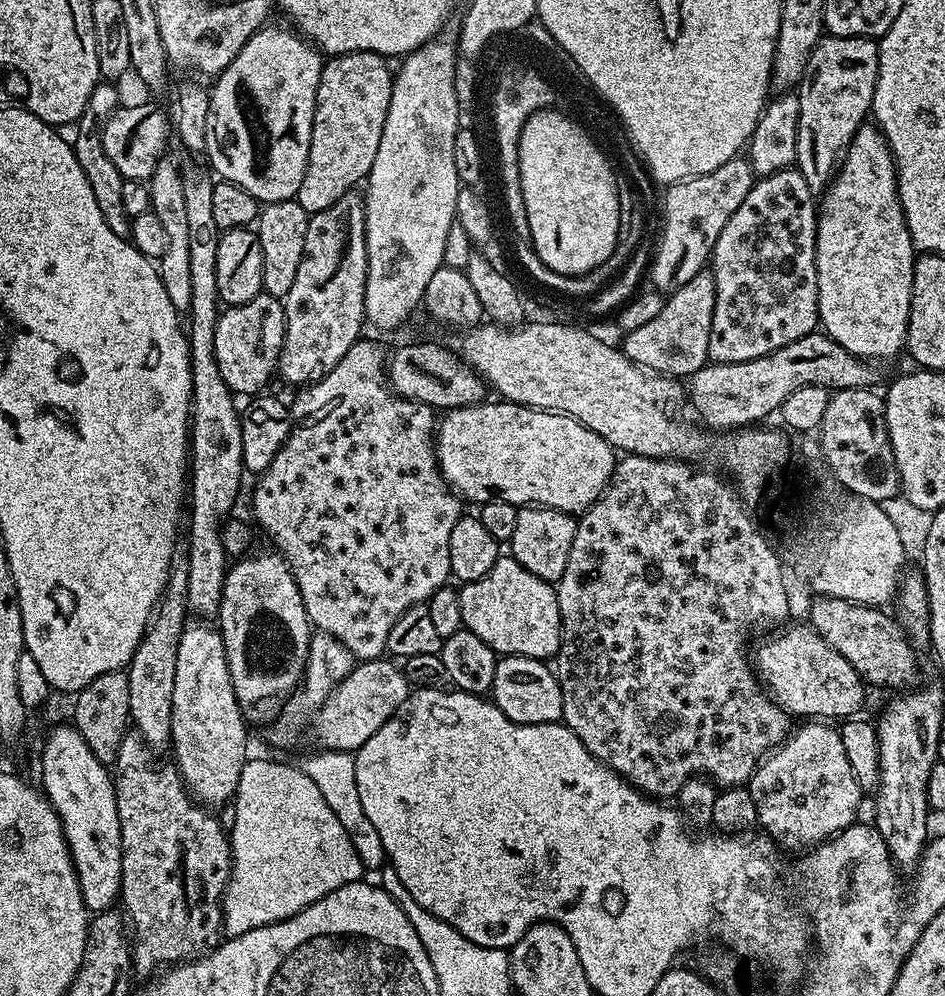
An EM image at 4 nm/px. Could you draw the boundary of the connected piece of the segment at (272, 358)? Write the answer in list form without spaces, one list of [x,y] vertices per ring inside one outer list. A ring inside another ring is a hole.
[[[261,294],[250,298],[250,302],[245,304],[225,307],[217,315],[212,354],[222,374],[222,382],[226,382],[233,394],[240,395],[241,392],[244,398],[248,398],[267,389],[264,387],[267,386],[268,379],[274,376],[280,363],[285,334],[284,306],[275,296]]]

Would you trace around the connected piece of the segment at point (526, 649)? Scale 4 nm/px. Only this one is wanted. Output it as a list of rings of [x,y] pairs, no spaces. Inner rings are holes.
[[[511,554],[499,560],[482,578],[467,581],[459,589],[462,625],[501,657],[525,656],[551,661],[560,648],[560,611],[555,587],[530,574]]]

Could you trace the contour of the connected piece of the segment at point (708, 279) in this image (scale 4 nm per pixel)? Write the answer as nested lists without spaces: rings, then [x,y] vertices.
[[[711,271],[694,274],[686,286],[671,293],[657,316],[646,326],[623,337],[622,351],[629,360],[652,374],[669,378],[687,378],[709,363],[710,322],[714,322],[714,294],[716,283]]]

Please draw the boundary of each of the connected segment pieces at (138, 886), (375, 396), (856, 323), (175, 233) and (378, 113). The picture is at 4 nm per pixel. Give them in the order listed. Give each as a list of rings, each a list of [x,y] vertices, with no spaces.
[[[129,734],[124,737],[124,741],[118,750],[116,763],[111,769],[112,784],[116,787],[116,805],[118,806],[118,822],[120,823],[120,837],[122,838],[122,878],[120,879],[119,899],[122,904],[124,900],[122,912],[130,925],[132,968],[135,971],[140,971],[144,978],[151,977],[153,973],[165,966],[175,966],[181,962],[198,960],[202,956],[207,956],[212,949],[217,948],[222,943],[221,900],[224,899],[224,890],[228,884],[228,877],[232,873],[232,845],[225,825],[223,828],[208,813],[211,811],[203,803],[193,799],[175,767],[164,768],[163,762],[152,760],[151,755],[153,756],[153,753],[148,745],[140,739],[139,735]]]
[[[361,338],[321,380],[314,380],[311,384],[301,387],[296,401],[291,401],[292,429],[274,462],[266,471],[259,473],[256,489],[252,492],[252,512],[258,523],[264,527],[264,532],[273,540],[275,551],[279,552],[288,563],[288,569],[294,574],[298,590],[302,594],[302,602],[306,606],[306,614],[313,629],[332,636],[357,661],[378,659],[385,655],[390,638],[390,630],[406,610],[415,604],[423,604],[435,592],[449,583],[452,576],[450,566],[450,533],[462,515],[461,497],[448,487],[440,469],[434,459],[434,425],[437,423],[437,413],[428,404],[419,404],[416,400],[402,398],[393,392],[386,371],[386,352],[379,348],[372,340]]]
[[[861,126],[818,206],[818,324],[824,335],[859,360],[881,362],[903,353],[917,255],[900,205],[896,164],[886,138],[875,126]]]
[[[171,159],[160,160],[155,167],[154,174],[148,181],[149,192],[151,194],[151,211],[158,216],[158,222],[165,231],[165,249],[158,261],[158,271],[166,294],[170,297],[170,302],[179,312],[190,310],[190,295],[192,295],[190,285],[190,242],[189,226],[187,223],[186,200],[183,197],[183,175],[170,162]]]
[[[347,52],[345,56],[331,57],[325,63],[322,78],[318,82],[306,174],[294,197],[310,214],[334,206],[346,193],[357,187],[359,180],[360,183],[367,181],[370,166],[374,166],[374,154],[378,154],[382,126],[386,126],[386,110],[390,110],[394,72],[384,64],[387,64],[385,57],[379,56],[377,52]]]

